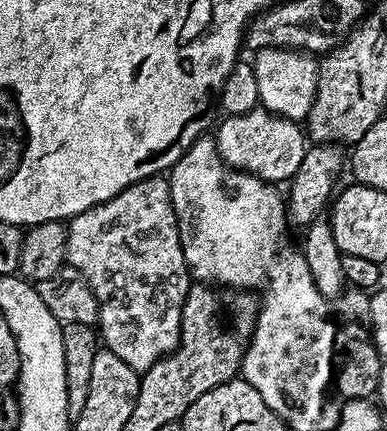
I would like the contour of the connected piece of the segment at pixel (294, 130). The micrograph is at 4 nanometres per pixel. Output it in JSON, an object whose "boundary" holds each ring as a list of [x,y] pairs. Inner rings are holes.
{"boundary":[[[262,107],[245,115],[224,116],[222,120],[219,130],[214,130],[213,136],[215,145],[219,148],[219,158],[226,165],[272,183],[287,183],[294,178],[297,167],[301,167],[301,159],[305,159],[309,148],[308,138],[296,122],[278,117]]]}

